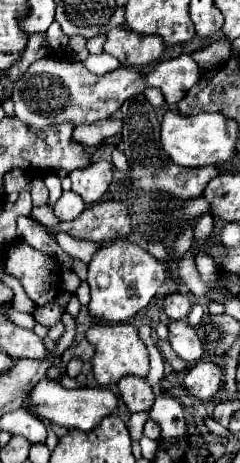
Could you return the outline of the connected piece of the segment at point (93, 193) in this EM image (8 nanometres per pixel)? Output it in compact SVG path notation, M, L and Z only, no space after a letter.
M96 161L84 169L76 169L70 173L72 191L78 193L86 205L100 201L100 197L108 191L110 183L114 181L112 163L110 161Z

